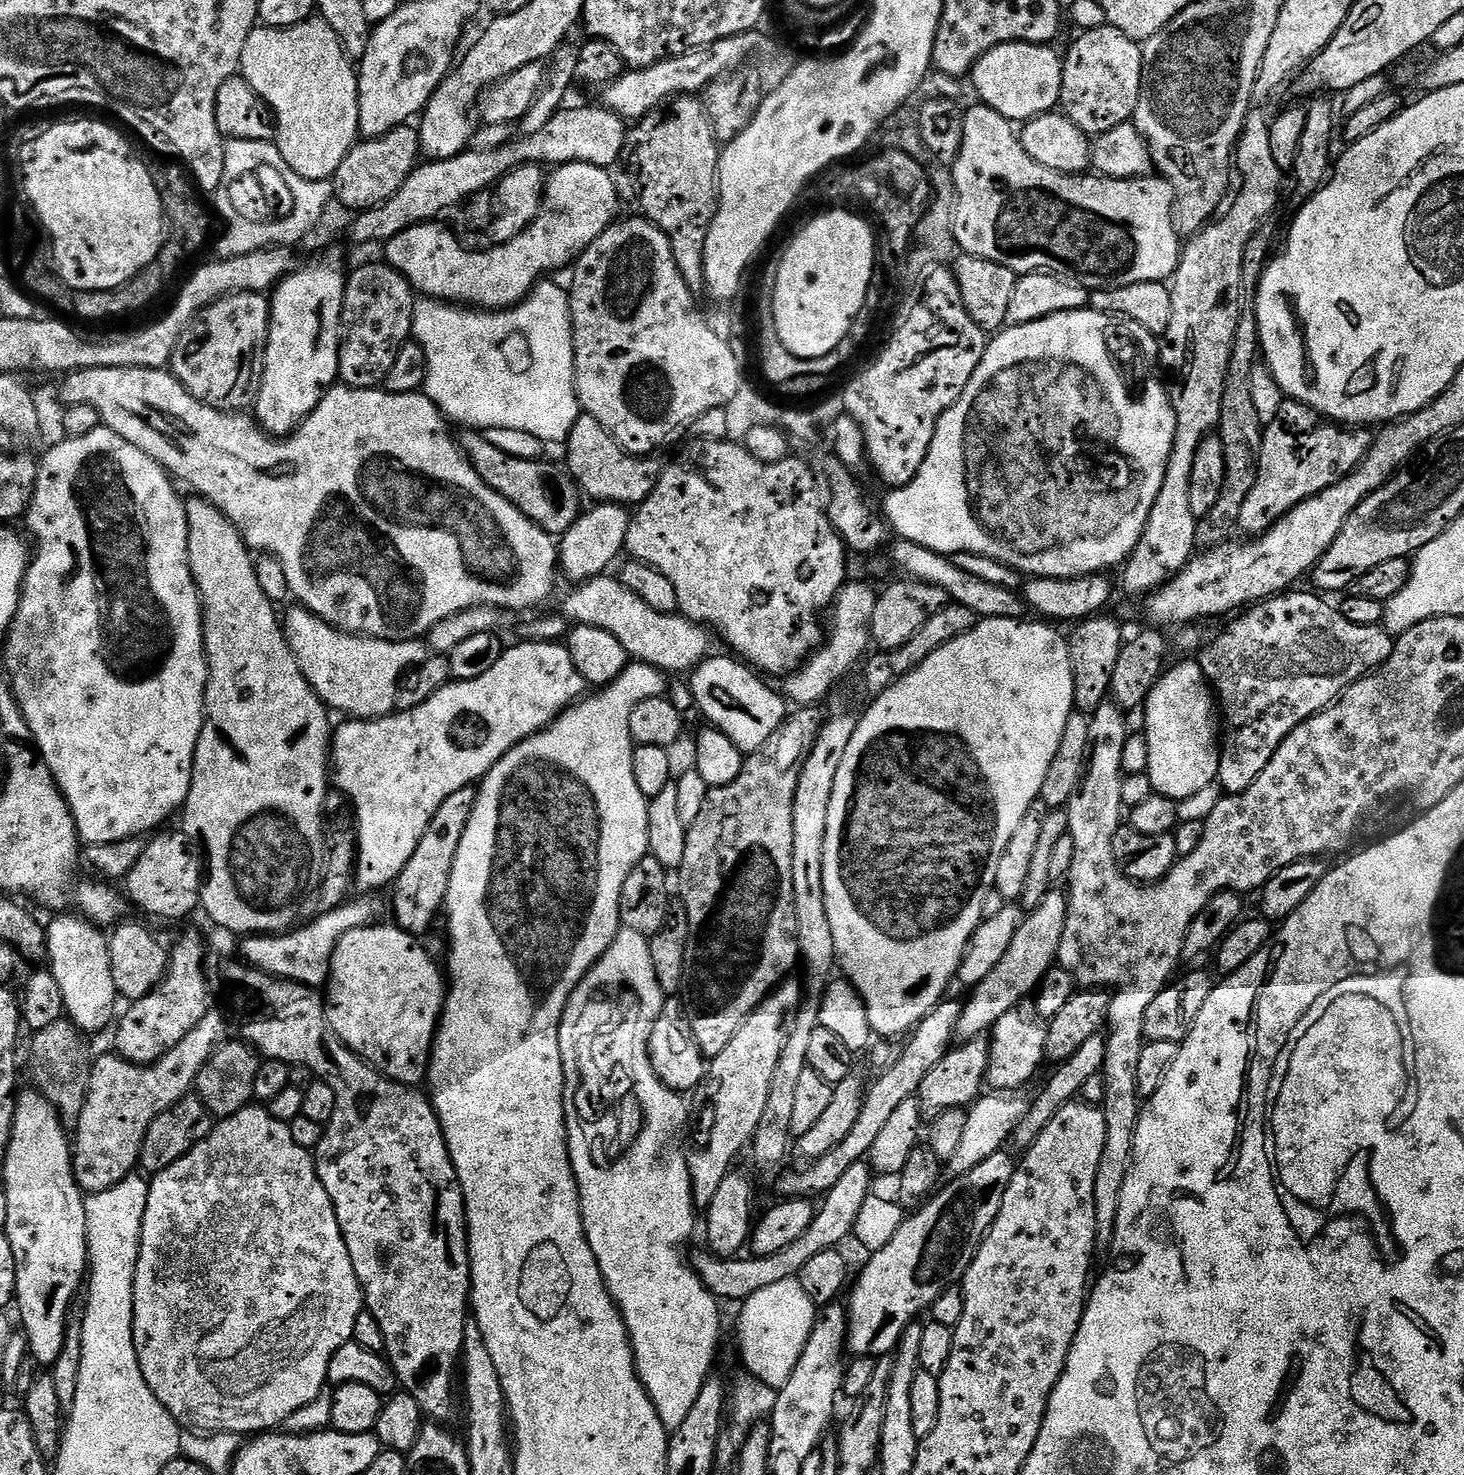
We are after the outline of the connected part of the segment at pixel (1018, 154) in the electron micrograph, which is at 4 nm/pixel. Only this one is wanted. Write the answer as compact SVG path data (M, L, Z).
M977 103L976 108L964 112L964 129L962 130L962 146L954 163L950 165L954 186L956 187L956 217L952 229L956 235L956 242L961 253L978 258L986 258L990 262L998 262L1017 274L1029 272L1046 272L1065 280L1081 284L1089 290L1107 290L1134 286L1134 282L1164 282L1176 271L1182 251L1182 236L1176 231L1176 218L1172 208L1176 205L1176 196L1172 193L1167 180L1156 174L1138 176L1135 180L1115 180L1109 176L1099 174L1069 174L1055 172L1030 158L1020 144L1017 129L1002 114L998 114L985 104Z

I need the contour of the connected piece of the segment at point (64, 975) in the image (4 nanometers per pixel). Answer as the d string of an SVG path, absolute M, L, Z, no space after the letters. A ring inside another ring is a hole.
M56 914L52 921L47 921L46 931L48 934L48 951L46 953L47 963L58 978L58 986L62 986L62 998L64 999L64 1010L67 1019L80 1027L81 1032L93 1034L92 1032L104 1032L113 1027L117 1019L116 1000L118 993L114 986L114 974L110 970L110 950L108 949L108 936L105 935L91 920L79 914Z

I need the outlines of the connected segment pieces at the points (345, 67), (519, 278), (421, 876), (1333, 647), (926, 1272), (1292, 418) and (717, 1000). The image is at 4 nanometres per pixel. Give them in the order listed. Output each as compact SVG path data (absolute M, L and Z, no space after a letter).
M313 18L293 28L266 28L257 26L252 29L250 38L242 50L239 75L268 104L276 121L276 149L286 158L286 166L308 180L331 181L357 143L360 136L358 122L358 82L360 77L353 61L348 59L340 40L330 30L326 21Z
M561 164L555 169L556 172L547 177L546 183L542 189L542 207L539 214L536 216L536 220L529 226L526 231L522 234L518 234L518 238L514 238L510 242L505 244L497 244L495 246L488 246L485 252L467 252L458 241L452 236L432 236L431 227L428 226L417 226L409 231L398 234L394 238L390 238L383 245L384 252L386 255L387 263L391 264L392 267L398 269L399 272L404 275L410 283L412 283L413 289L417 293L423 294L425 297L431 298L433 300L449 301L454 305L459 306L471 306L473 308L479 308L481 310L499 310L502 308L511 308L514 304L519 304L520 301L525 300L536 287L538 281L541 278L547 277L549 274L556 274L559 268L564 268L571 265L573 262L580 259L582 253L588 249L593 242L598 239L598 237L605 232L605 230L614 223L617 219L618 213L616 213L616 207L619 206L620 200L616 197L616 184L611 180L608 175L610 175L609 169L599 168L593 164Z
M469 786L457 790L438 806L434 818L430 818L430 826L426 826L426 834L422 834L422 842L414 854L410 854L410 862L402 866L402 874L391 885L392 912L396 915L395 927L417 938L432 928L436 915L441 915L448 899L450 874L454 870L454 858L458 854L458 842L462 842L462 834L466 830L466 822L470 822L470 814L474 810L477 789Z
M1289 590L1279 596L1269 596L1267 600L1259 601L1247 610L1241 611L1233 624L1228 624L1224 628L1224 632L1220 632L1212 641L1205 643L1199 649L1198 659L1202 670L1206 674L1208 683L1214 689L1214 695L1218 701L1219 711L1222 713L1222 747L1220 749L1220 765L1218 766L1217 781L1225 793L1244 792L1246 786L1250 786L1254 782L1254 778L1258 778L1258 774L1262 774L1262 770L1266 770L1266 762L1270 762L1270 758L1274 758L1274 750L1278 750L1278 746L1285 740L1288 735L1296 729L1302 722L1309 720L1314 714L1318 714L1323 708L1329 708L1334 701L1345 692L1346 689L1363 676L1368 675L1375 668L1386 662L1386 658L1390 658L1393 637L1382 626L1354 626L1354 622L1346 622L1346 618L1340 613L1339 607L1327 604L1315 591L1312 592L1296 592L1297 590Z
M1001 1150L978 1162L978 1166L974 1166L966 1174L949 1179L949 1184L947 1181L923 1207L916 1210L921 1212L916 1212L913 1216L911 1213L902 1222L902 1226L898 1226L898 1234L894 1234L894 1238L890 1238L890 1242L886 1242L882 1250L867 1257L868 1265L861 1270L857 1280L855 1277L850 1288L852 1297L846 1300L846 1348L851 1355L853 1352L856 1356L884 1358L895 1353L900 1336L919 1317L916 1315L919 1312L927 1313L938 1298L938 1294L963 1281L964 1275L968 1273L968 1268L978 1254L980 1244L984 1241L984 1235L990 1230L994 1218L998 1218L998 1210L1002 1210L1002 1198L1006 1194L1010 1178L1014 1178L1017 1163L1017 1157L1012 1157L1008 1150Z
M1285 399L1278 414L1274 414L1274 422L1264 429L1258 478L1242 506L1242 514L1238 514L1239 531L1249 537L1273 528L1294 506L1334 486L1343 476L1351 476L1370 450L1374 436L1368 430L1341 430L1335 423L1320 422L1324 424L1313 432L1300 432L1300 412L1298 401Z
M800 706L795 709L796 713L785 715L783 722L770 734L770 738L756 752L747 753L744 769L726 786L709 788L706 794L706 803L698 818L688 830L686 838L686 854L682 858L682 866L678 870L680 876L679 899L684 905L688 915L688 949L686 950L686 970L684 971L684 986L682 989L682 1003L688 1017L688 1025L701 1054L711 1058L722 1054L726 1050L730 1038L738 1034L738 1026L750 1018L750 1014L762 1003L771 992L776 991L778 985L785 978L791 977L792 967L801 963L800 947L798 946L798 914L794 910L794 878L792 877L792 847L794 846L794 790L798 790L798 778L804 765L808 751L814 746L818 738L820 728L825 722L825 717L820 716L821 709L816 706Z

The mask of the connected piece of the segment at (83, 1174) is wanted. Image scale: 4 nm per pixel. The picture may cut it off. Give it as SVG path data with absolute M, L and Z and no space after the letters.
M208 1012L174 1050L165 1052L164 1057L153 1064L131 1064L119 1054L97 1055L93 1059L86 1106L82 1118L74 1125L72 1154L76 1183L85 1193L110 1190L110 1186L122 1182L122 1178L133 1175L140 1163L142 1142L146 1130L150 1130L150 1122L193 1091L202 1066L206 1066L213 1052L229 1039L229 1021L224 1021L218 1012Z

